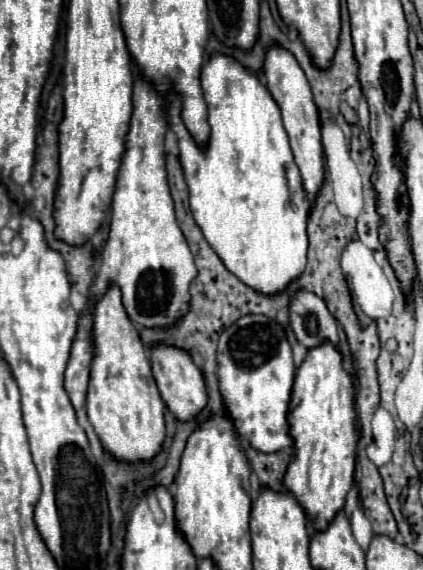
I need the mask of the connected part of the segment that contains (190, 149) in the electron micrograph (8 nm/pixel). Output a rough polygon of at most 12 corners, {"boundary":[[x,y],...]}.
{"boundary":[[226,53],[210,135],[168,123],[206,241],[252,289],[304,271],[310,203],[280,109]]}

